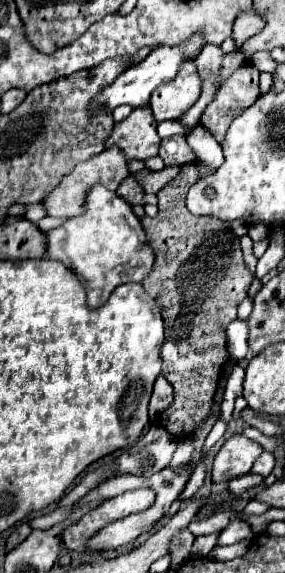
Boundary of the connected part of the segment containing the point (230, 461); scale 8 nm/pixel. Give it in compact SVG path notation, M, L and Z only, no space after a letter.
M234 434L214 458L212 466L212 482L228 482L236 476L248 474L252 470L254 460L262 454L262 446L244 434Z

